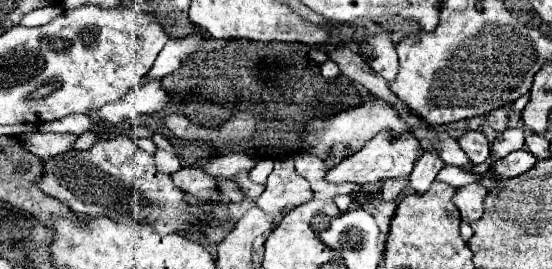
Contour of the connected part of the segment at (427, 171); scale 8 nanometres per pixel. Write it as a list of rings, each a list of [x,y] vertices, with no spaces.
[[[424,152],[424,156],[420,156],[420,160],[416,160],[416,168],[410,174],[410,186],[414,192],[426,192],[430,188],[430,184],[434,182],[436,174],[444,168],[444,162],[440,160],[440,156],[436,156],[434,152]]]

